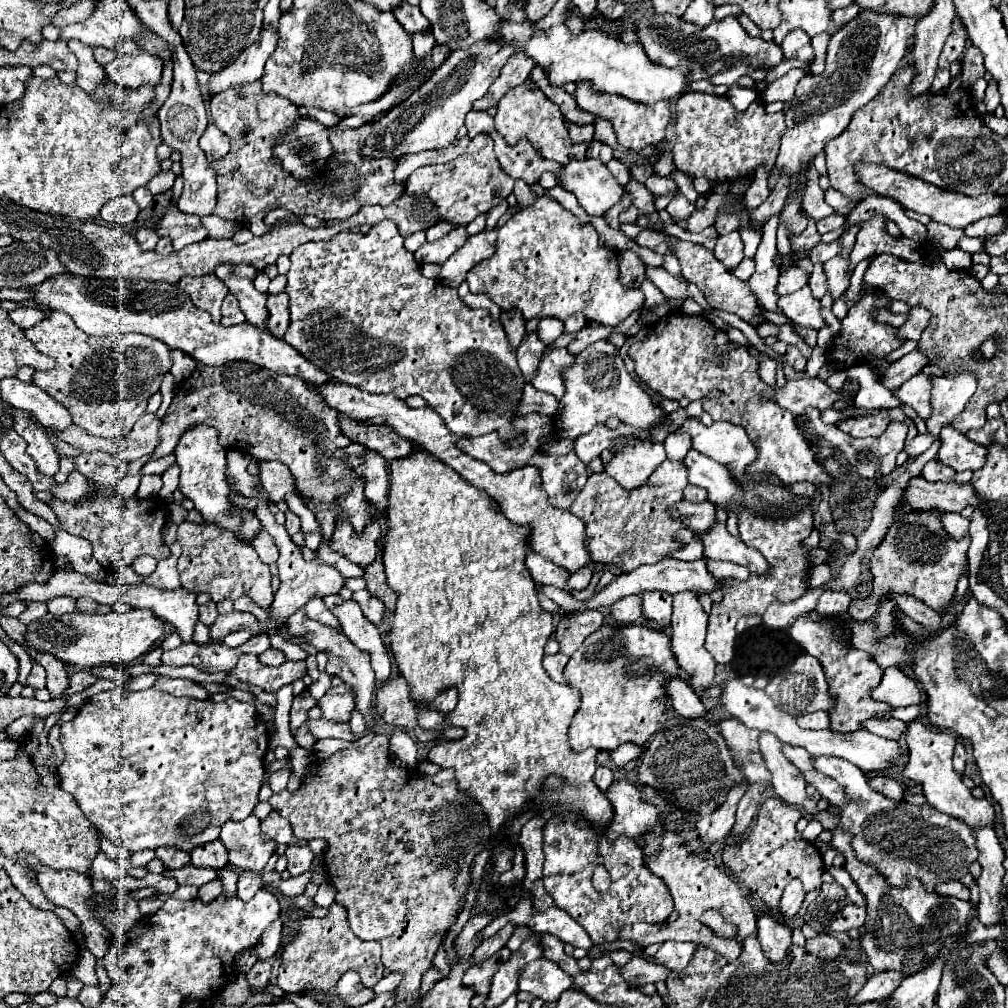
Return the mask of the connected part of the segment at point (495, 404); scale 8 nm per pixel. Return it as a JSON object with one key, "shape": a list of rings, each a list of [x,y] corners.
{"shape":[[[385,220],[377,226],[373,226],[367,234],[361,232],[341,232],[339,238],[327,242],[307,242],[301,244],[297,250],[293,250],[291,258],[291,270],[287,274],[287,288],[285,292],[289,294],[289,312],[291,312],[291,324],[289,330],[285,332],[285,342],[291,344],[295,350],[299,350],[307,360],[311,360],[317,368],[325,370],[331,378],[343,382],[343,384],[353,384],[361,390],[375,392],[375,394],[395,394],[397,398],[405,400],[409,396],[421,396],[429,408],[433,408],[445,422],[445,426],[455,434],[455,436],[465,436],[465,438],[477,438],[481,434],[489,434],[497,430],[501,438],[513,438],[513,418],[517,418],[517,406],[521,406],[521,388],[525,388],[525,378],[519,370],[517,356],[507,340],[507,334],[501,326],[499,320],[491,318],[489,310],[473,310],[463,304],[463,300],[457,294],[457,288],[443,286],[437,280],[429,280],[421,274],[421,266],[415,262],[413,254],[405,250],[403,246],[403,236],[399,234],[395,222]]]}

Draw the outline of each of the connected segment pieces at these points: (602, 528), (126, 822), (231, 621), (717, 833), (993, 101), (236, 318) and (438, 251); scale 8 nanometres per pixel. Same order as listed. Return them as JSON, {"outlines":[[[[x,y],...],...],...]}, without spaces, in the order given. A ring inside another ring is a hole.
{"outlines":[[[[665,460],[645,482],[645,486],[625,490],[609,474],[591,474],[571,512],[585,522],[585,538],[589,538],[589,554],[595,562],[613,562],[619,568],[637,568],[643,564],[655,564],[669,552],[681,548],[673,536],[683,528],[675,522],[667,510],[683,500],[687,486],[687,470],[681,462]]],[[[123,688],[107,690],[97,696],[91,696],[77,712],[77,716],[71,722],[65,722],[61,726],[61,744],[65,750],[65,762],[59,766],[57,774],[61,780],[61,788],[69,792],[91,826],[105,834],[115,846],[123,846],[131,852],[145,850],[145,848],[159,848],[159,846],[175,846],[185,852],[191,852],[195,846],[201,846],[205,842],[213,842],[219,838],[221,826],[227,820],[245,820],[251,816],[253,808],[259,802],[259,788],[263,784],[263,774],[265,774],[265,752],[269,748],[269,734],[267,734],[267,724],[261,720],[253,704],[239,702],[235,698],[227,698],[225,702],[211,702],[211,700],[195,700],[195,698],[175,698],[167,692],[161,690],[143,690],[143,692],[129,692]]],[[[229,612],[217,618],[217,622],[209,628],[211,630],[211,638],[217,642],[221,642],[227,634],[231,632],[239,632],[239,630],[253,630],[253,632],[261,632],[261,624],[257,622],[257,618],[253,614],[243,614],[243,612]]],[[[747,778],[733,784],[731,790],[727,792],[727,800],[721,806],[717,806],[717,810],[713,810],[711,814],[699,818],[697,832],[699,832],[701,840],[713,842],[713,840],[723,840],[725,836],[729,836],[729,832],[731,832],[731,828],[735,824],[737,802],[743,798],[747,786],[749,786]]],[[[989,82],[989,86],[987,86],[987,92],[985,92],[985,98],[983,98],[983,102],[985,102],[985,106],[993,112],[997,106],[999,106],[999,100],[1001,100],[1001,96],[997,94],[997,82]]],[[[227,294],[227,298],[223,300],[221,314],[223,314],[223,318],[221,318],[223,326],[233,326],[233,324],[245,322],[245,314],[241,312],[241,308],[237,308],[237,298],[233,294]]],[[[459,226],[457,230],[453,230],[451,234],[447,234],[441,240],[435,242],[425,242],[417,252],[415,258],[421,264],[433,262],[433,264],[445,264],[445,258],[449,258],[453,252],[457,252],[467,240],[467,230],[465,226]]]]}

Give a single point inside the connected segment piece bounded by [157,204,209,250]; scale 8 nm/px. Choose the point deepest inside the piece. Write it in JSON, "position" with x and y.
{"position":[184,229]}

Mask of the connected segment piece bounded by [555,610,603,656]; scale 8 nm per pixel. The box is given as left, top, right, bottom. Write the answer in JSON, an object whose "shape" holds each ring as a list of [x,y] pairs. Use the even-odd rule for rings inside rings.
{"shape":[[[599,610],[561,616],[555,630],[555,638],[561,644],[561,654],[571,656],[583,644],[583,640],[589,634],[593,634],[601,624],[603,624],[603,614]]]}

